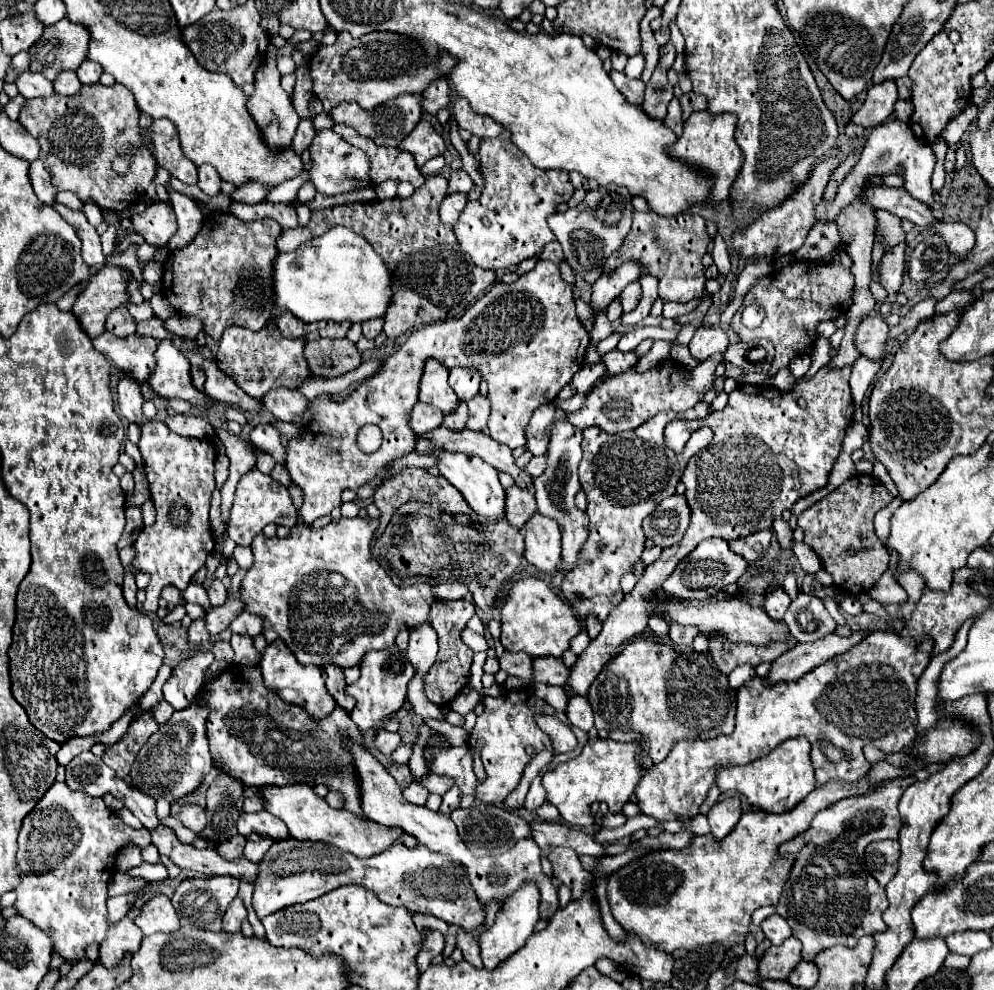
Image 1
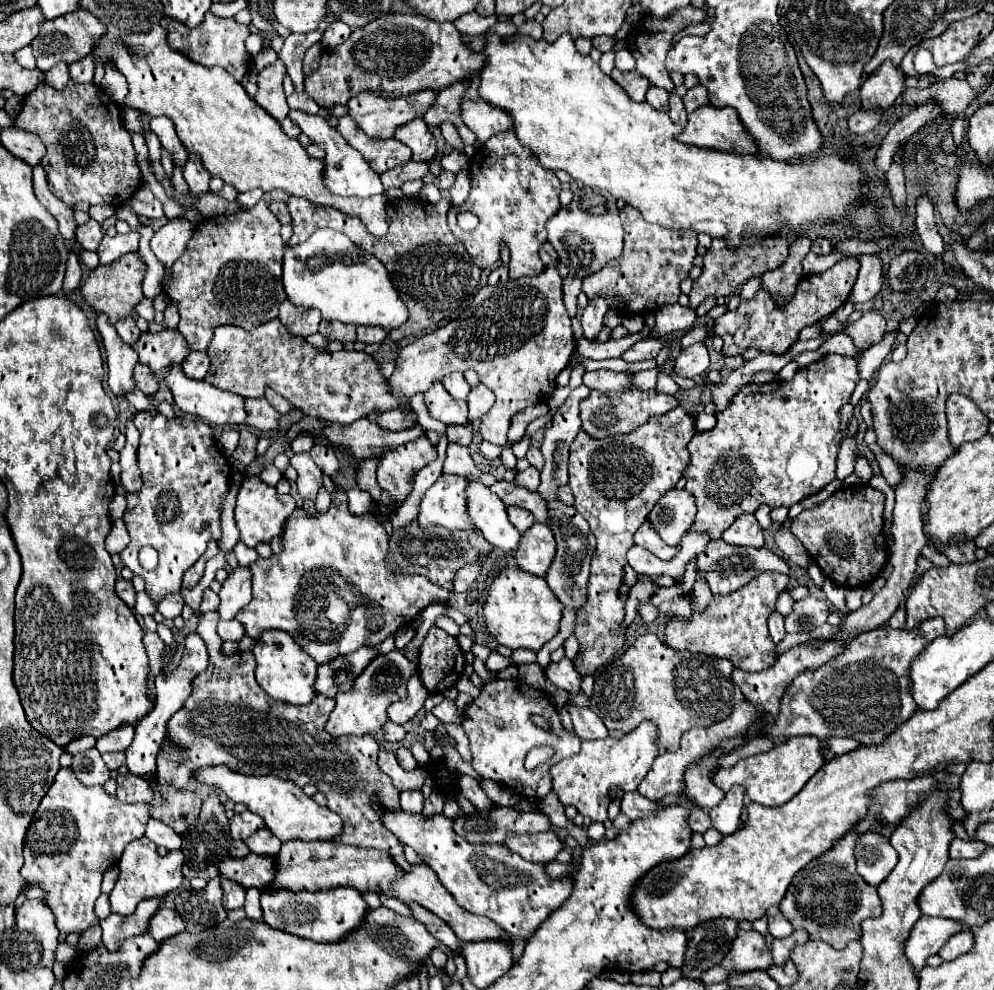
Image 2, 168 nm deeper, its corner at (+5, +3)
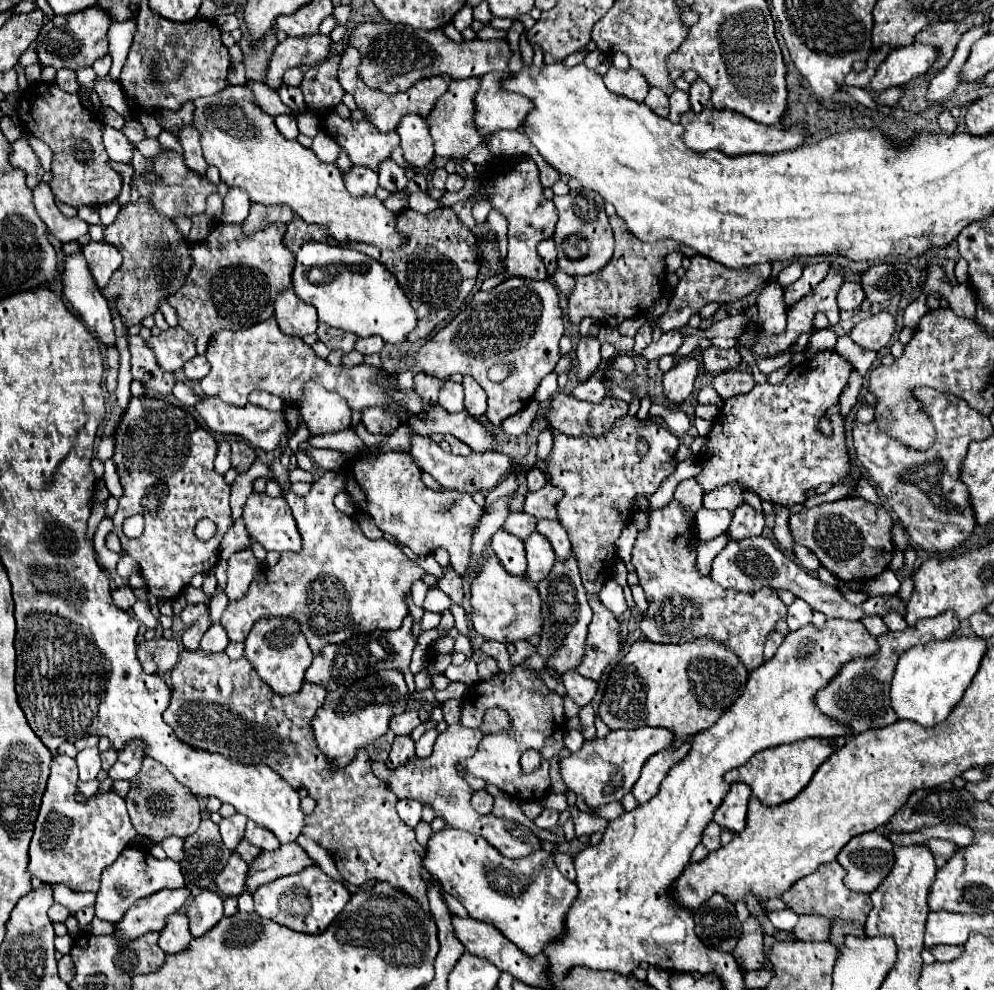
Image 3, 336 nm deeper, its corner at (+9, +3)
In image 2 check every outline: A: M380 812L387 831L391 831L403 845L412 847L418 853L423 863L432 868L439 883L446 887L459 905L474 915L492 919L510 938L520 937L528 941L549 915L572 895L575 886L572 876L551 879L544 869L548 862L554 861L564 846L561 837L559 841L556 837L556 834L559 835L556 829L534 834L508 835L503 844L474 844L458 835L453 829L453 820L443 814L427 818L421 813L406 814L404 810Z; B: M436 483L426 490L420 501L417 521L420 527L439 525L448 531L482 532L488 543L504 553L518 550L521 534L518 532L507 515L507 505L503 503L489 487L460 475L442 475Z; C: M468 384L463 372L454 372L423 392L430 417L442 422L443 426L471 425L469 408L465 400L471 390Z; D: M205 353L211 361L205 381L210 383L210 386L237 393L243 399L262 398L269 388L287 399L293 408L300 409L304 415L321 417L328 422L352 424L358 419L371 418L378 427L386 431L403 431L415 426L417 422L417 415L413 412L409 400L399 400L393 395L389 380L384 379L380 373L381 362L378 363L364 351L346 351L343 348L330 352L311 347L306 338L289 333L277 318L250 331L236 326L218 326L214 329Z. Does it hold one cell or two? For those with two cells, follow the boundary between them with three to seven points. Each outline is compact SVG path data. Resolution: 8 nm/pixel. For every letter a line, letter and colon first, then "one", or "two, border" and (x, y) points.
A: two, border (502, 844), (505, 844), (513, 852), (526, 860), (540, 861), (545, 864)
B: two, border (467, 479), (467, 511), (469, 518), (479, 530)
C: two, border (441, 382), (440, 384), (455, 398), (464, 400)
D: two, border (412, 412), (403, 413), (397, 409), (386, 410), (377, 412), (371, 418)

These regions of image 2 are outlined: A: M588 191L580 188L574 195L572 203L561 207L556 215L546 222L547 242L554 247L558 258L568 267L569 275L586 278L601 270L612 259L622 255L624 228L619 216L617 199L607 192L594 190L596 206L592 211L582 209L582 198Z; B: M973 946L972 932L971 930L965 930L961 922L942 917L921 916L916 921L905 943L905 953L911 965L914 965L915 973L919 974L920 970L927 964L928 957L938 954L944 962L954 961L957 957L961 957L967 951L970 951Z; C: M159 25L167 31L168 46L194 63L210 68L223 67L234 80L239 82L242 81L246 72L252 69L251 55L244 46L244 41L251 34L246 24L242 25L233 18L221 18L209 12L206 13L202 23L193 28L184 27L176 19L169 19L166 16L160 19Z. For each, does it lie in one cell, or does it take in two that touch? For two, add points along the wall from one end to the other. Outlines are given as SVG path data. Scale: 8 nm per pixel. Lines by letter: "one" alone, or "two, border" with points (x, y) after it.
A: one
B: two, border (964, 929), (954, 934), (937, 953)
C: one

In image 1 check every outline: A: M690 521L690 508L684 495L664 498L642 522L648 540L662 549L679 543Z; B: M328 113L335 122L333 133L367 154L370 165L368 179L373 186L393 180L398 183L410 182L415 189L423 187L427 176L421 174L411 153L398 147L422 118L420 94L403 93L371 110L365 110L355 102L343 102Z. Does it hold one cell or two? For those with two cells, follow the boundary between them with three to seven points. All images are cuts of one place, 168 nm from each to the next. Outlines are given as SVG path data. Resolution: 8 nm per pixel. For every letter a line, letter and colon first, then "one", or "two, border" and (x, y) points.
A: one
B: two, border (335, 123), (339, 122), (349, 125), (358, 133), (370, 137), (379, 145), (397, 147)

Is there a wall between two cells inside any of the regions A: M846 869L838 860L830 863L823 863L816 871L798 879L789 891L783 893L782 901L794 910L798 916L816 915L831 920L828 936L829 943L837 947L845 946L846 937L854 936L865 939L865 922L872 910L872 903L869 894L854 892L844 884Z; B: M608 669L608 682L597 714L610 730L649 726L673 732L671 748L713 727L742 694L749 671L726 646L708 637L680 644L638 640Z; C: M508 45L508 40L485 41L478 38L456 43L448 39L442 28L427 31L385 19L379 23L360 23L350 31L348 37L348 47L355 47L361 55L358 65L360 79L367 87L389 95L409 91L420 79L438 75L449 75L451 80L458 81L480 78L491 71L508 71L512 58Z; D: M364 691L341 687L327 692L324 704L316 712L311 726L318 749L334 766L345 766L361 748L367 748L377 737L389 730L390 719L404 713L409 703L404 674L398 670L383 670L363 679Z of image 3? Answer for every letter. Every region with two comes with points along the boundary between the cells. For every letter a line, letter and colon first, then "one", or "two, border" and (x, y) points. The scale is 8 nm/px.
A: one
B: one
C: one
D: one

